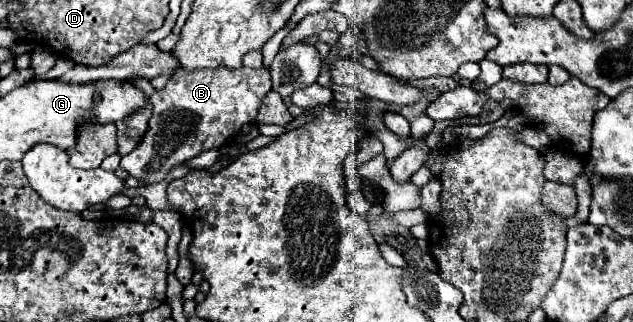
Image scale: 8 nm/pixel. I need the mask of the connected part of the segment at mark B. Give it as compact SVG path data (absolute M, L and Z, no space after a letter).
M216 68L216 70L176 70L164 90L156 90L150 98L154 112L150 128L134 152L122 156L120 166L146 184L160 182L168 172L204 150L220 148L230 138L236 140L240 128L256 120L262 98L272 88L266 68Z

